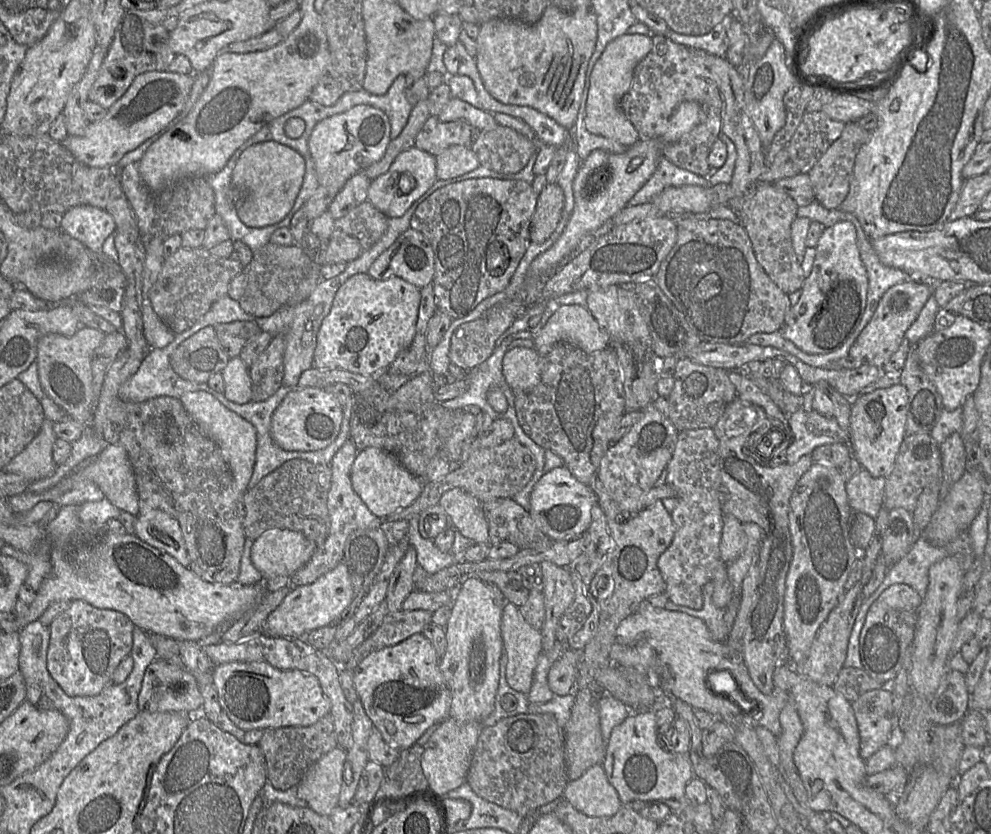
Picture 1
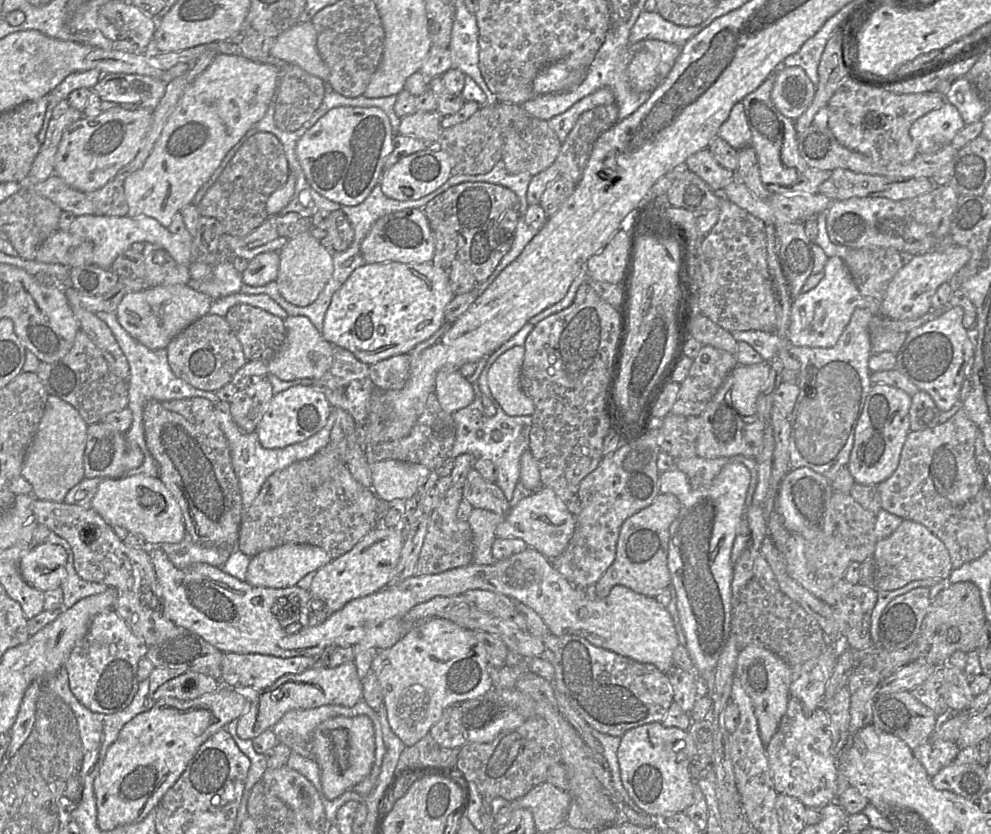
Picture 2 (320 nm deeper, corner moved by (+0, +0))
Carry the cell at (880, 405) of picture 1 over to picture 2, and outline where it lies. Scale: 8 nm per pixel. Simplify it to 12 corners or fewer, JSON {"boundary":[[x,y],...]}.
{"boundary":[[873,384],[848,469],[878,485],[897,469],[912,396]]}

